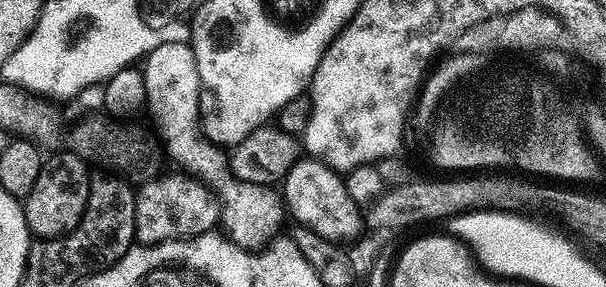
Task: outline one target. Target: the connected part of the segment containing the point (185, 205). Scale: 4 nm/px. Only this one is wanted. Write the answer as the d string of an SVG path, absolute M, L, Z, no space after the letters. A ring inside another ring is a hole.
M185 173L151 177L142 187L137 187L134 196L134 237L139 243L157 246L160 242L172 242L175 238L195 238L197 234L213 231L220 222L220 207L213 190Z

